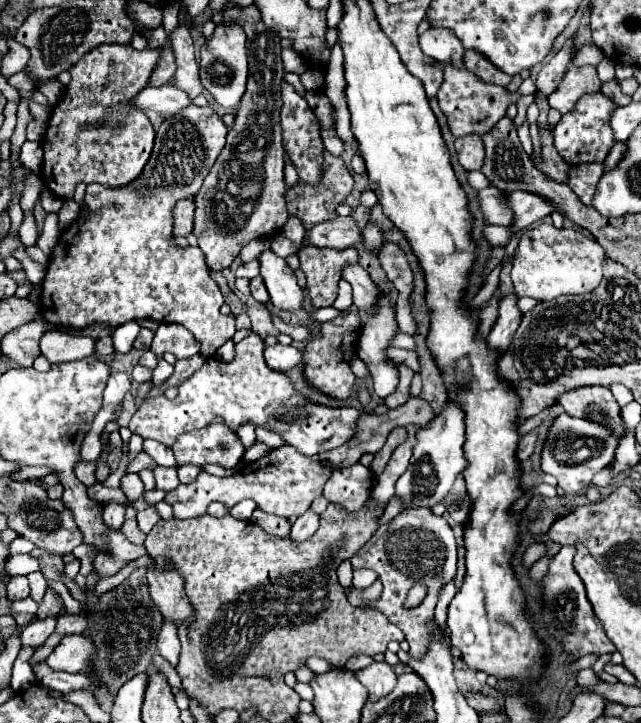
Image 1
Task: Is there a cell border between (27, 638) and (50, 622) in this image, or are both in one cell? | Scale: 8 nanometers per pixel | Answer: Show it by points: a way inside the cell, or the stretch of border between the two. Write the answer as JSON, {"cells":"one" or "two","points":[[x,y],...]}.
{"cells":"one","points":[[27,635]]}

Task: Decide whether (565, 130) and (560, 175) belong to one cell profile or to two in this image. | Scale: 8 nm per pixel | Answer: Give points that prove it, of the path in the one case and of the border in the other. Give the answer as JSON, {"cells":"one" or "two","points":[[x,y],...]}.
{"cells":"two","points":[[552,129],[553,144],[556,148],[556,151],[558,151],[560,157],[562,157],[562,159],[564,159],[566,163],[569,163],[571,165]]}

